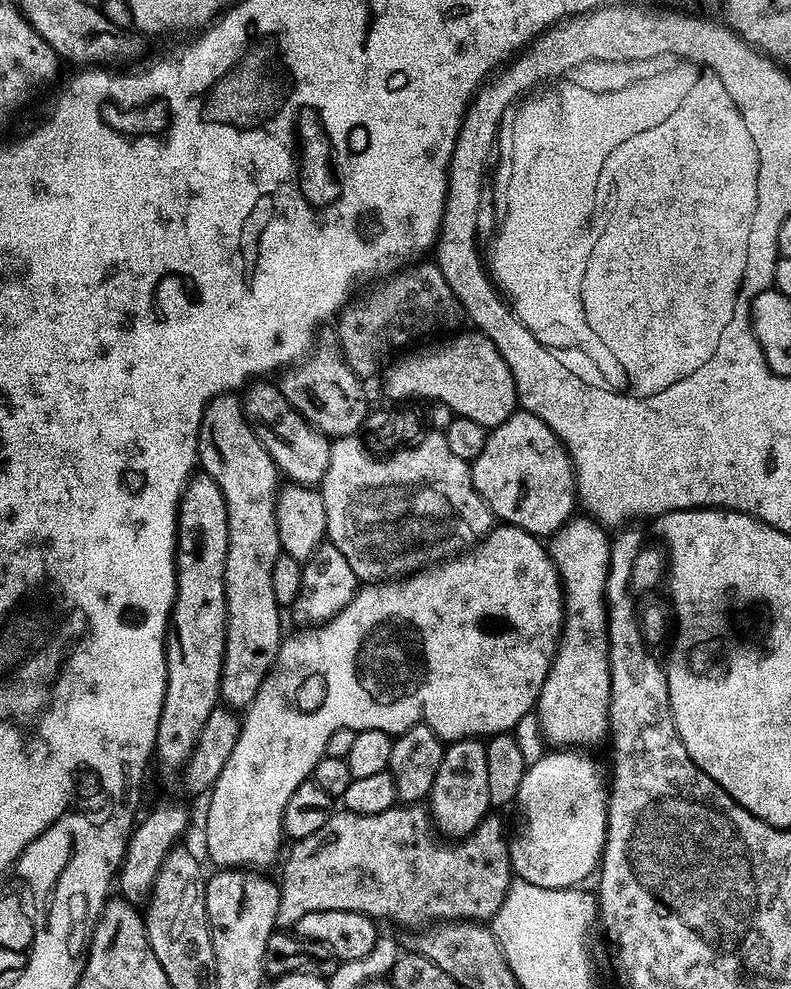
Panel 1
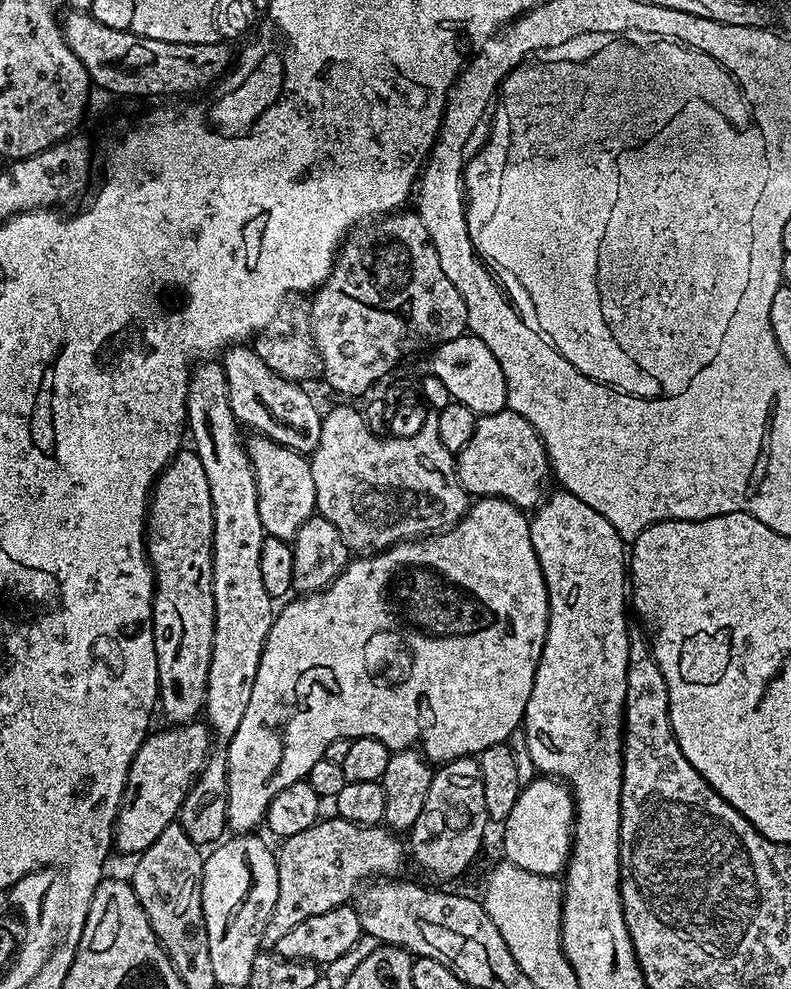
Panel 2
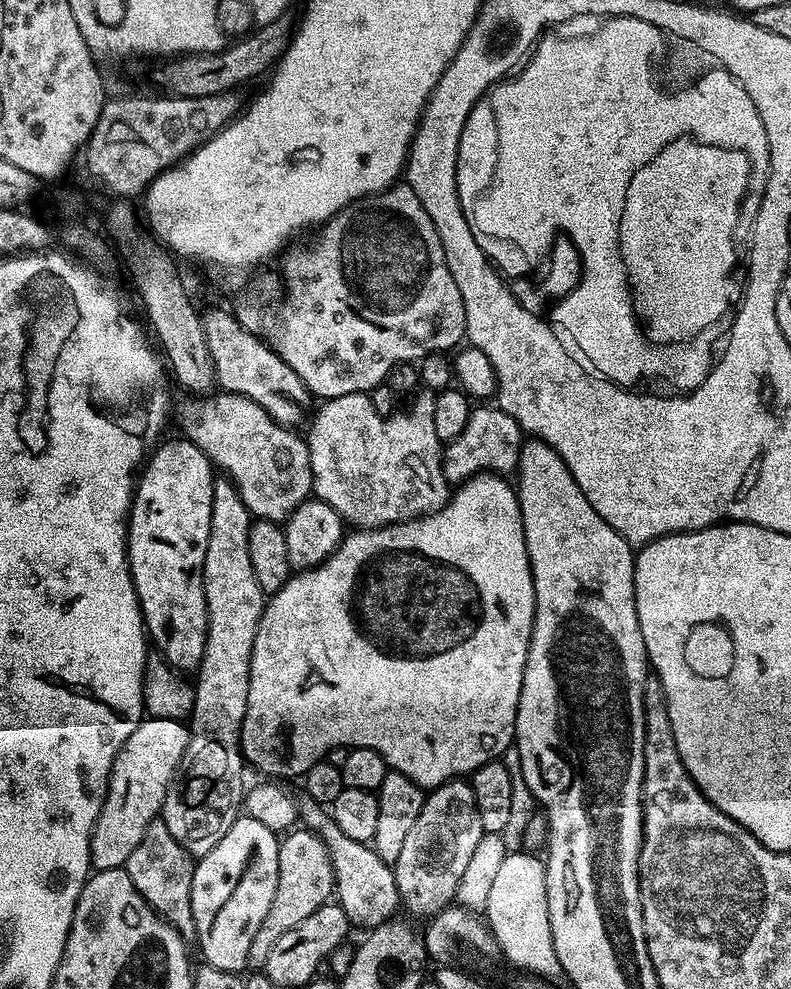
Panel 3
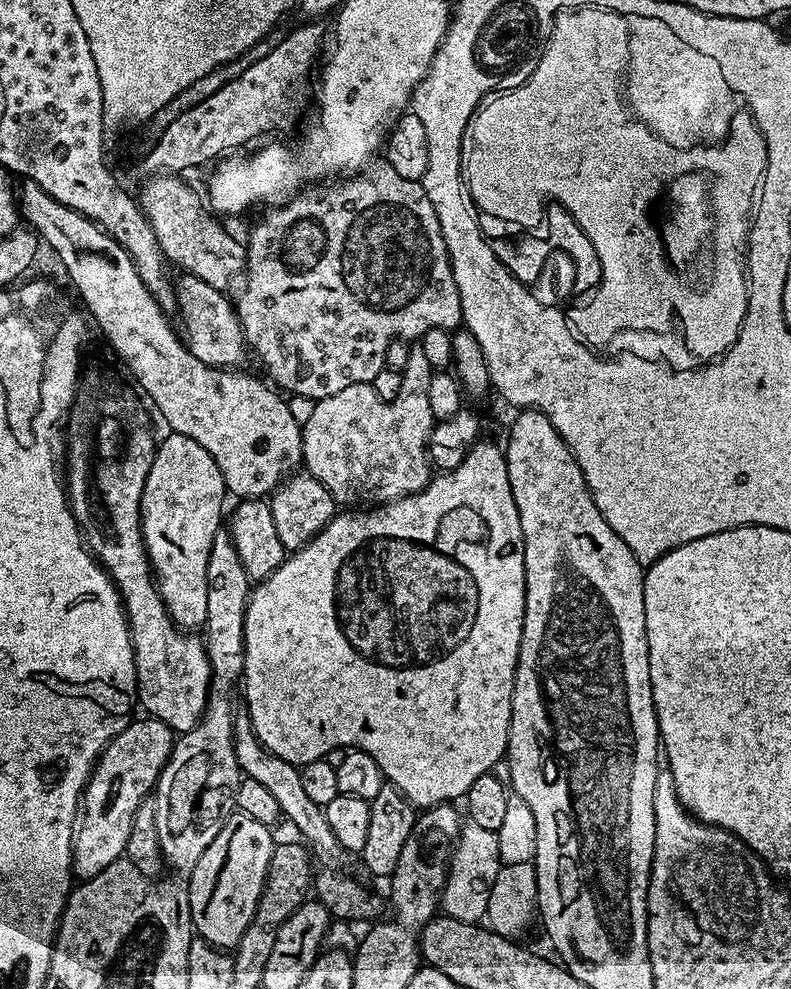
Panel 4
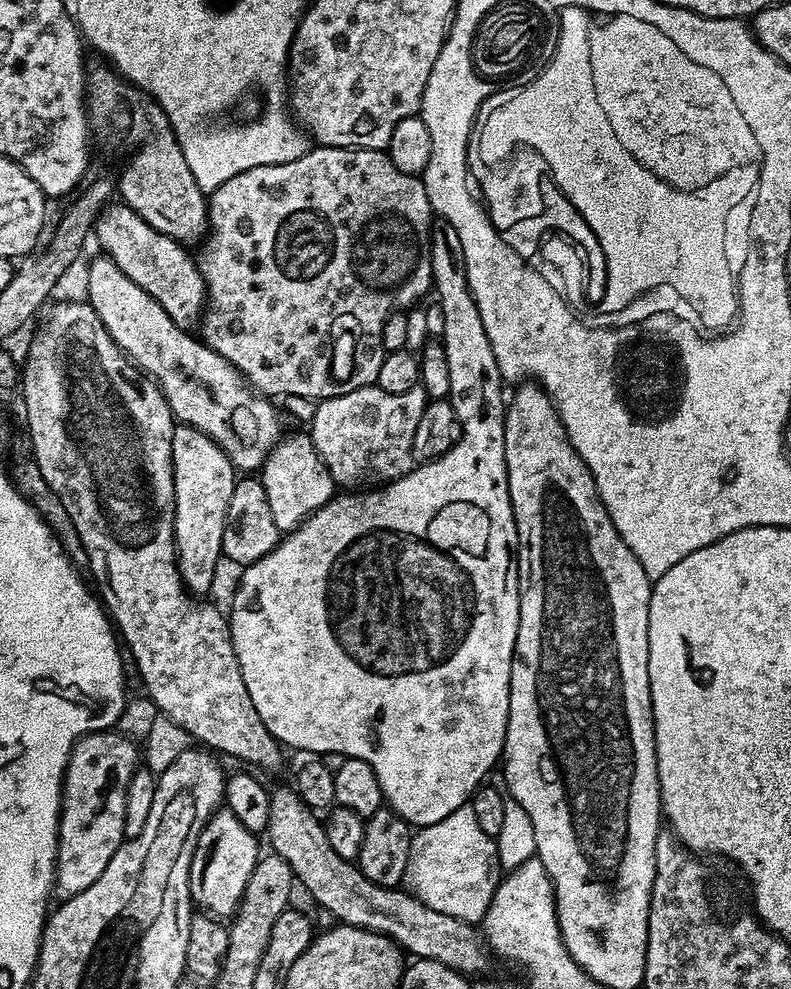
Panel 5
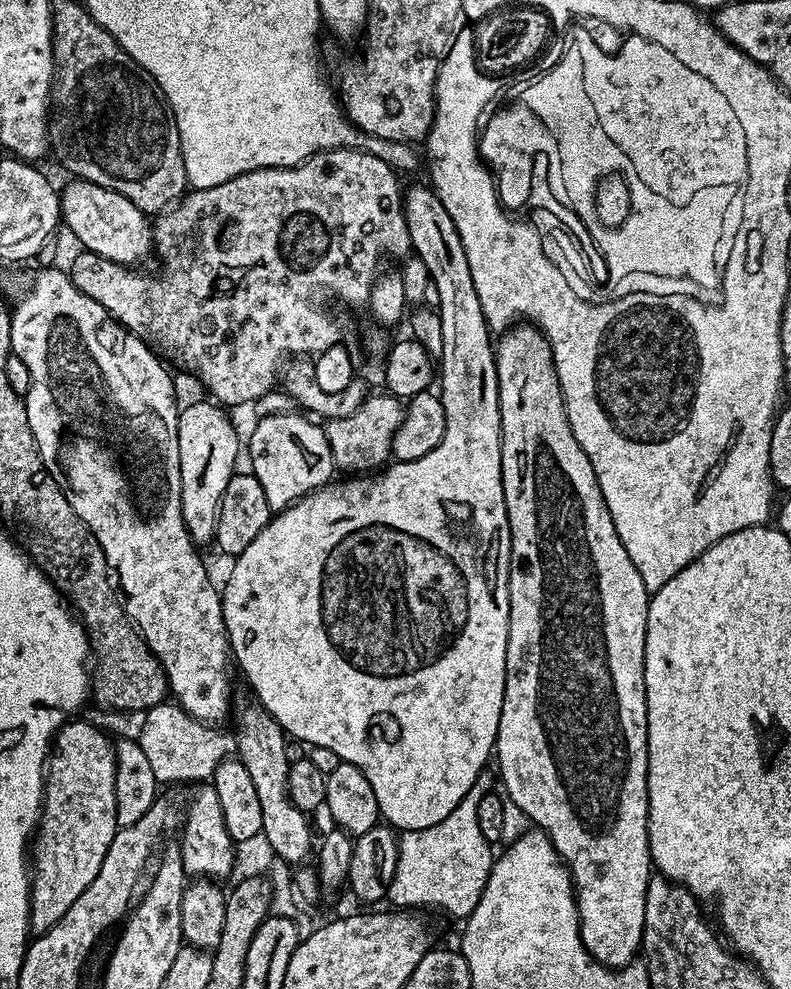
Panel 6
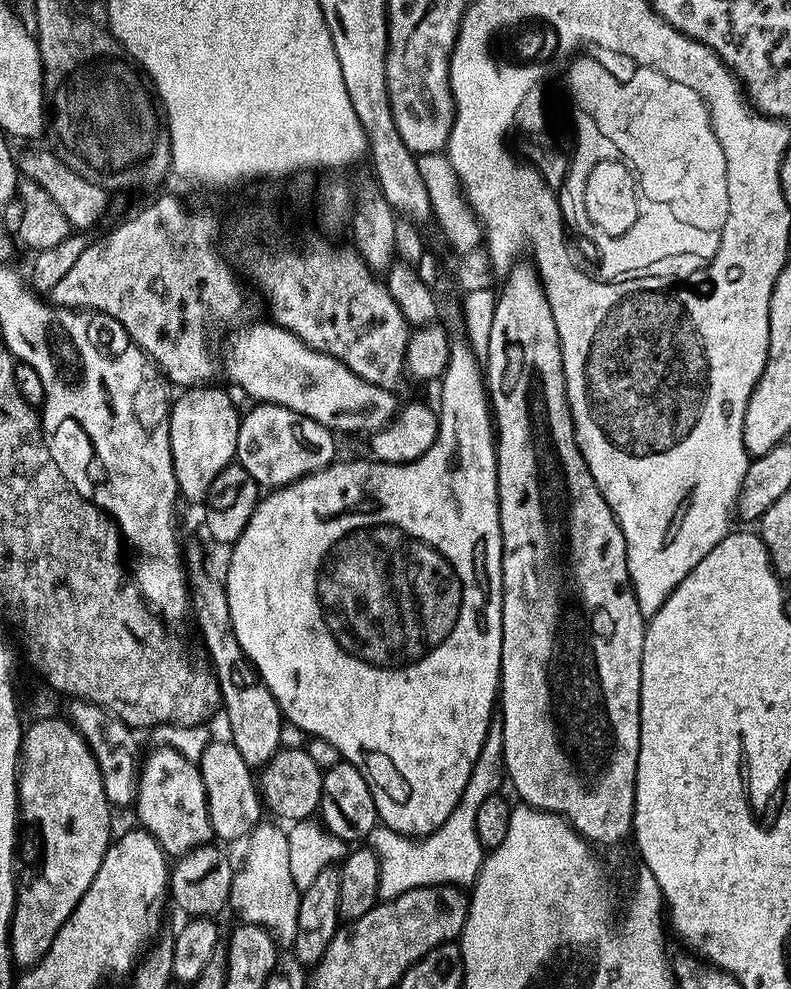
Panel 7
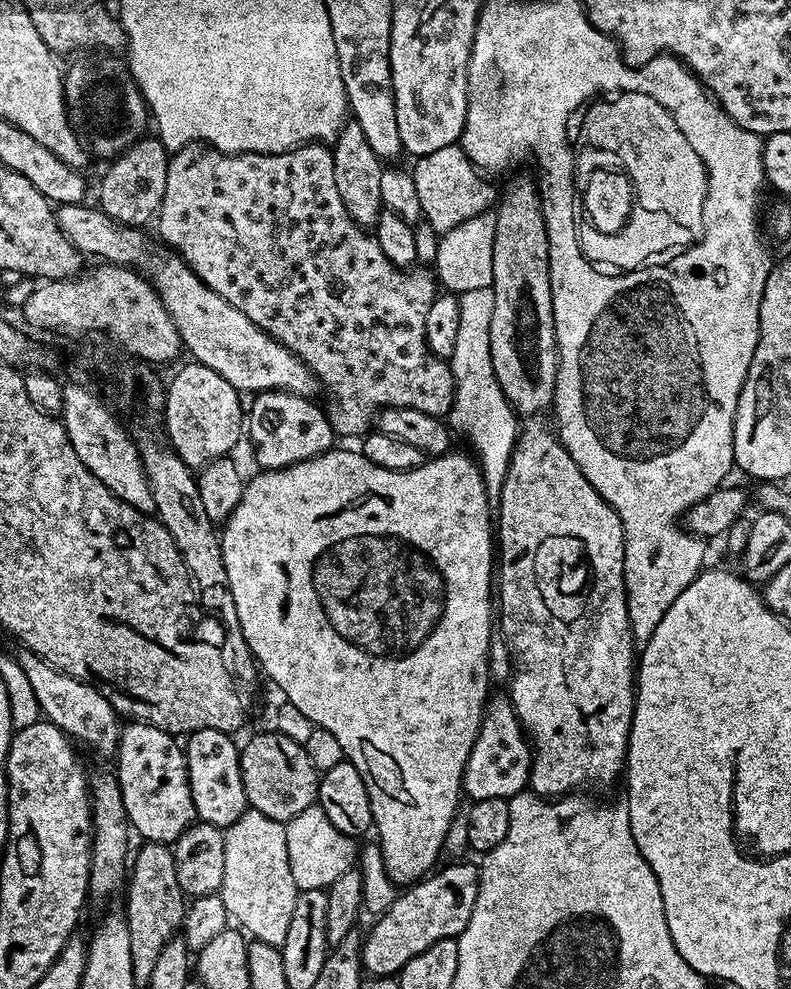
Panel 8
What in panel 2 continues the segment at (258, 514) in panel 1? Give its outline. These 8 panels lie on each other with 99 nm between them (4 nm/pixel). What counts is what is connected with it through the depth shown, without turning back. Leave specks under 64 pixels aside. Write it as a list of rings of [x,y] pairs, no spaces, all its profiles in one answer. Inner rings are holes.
[[[205,358],[191,369],[188,377],[188,419],[186,421],[187,431],[190,433],[190,440],[193,440],[194,451],[196,457],[202,462],[202,470],[206,470],[206,482],[210,482],[210,502],[214,510],[214,538],[212,539],[212,585],[214,586],[214,646],[210,654],[210,674],[206,682],[206,698],[204,699],[203,715],[206,717],[206,723],[214,737],[215,743],[219,746],[211,749],[208,757],[208,763],[205,764],[199,776],[196,778],[195,784],[192,785],[191,790],[186,794],[184,805],[180,808],[178,823],[186,830],[186,834],[197,845],[203,845],[203,840],[212,840],[216,842],[225,835],[226,821],[228,819],[228,749],[224,747],[228,741],[234,738],[234,734],[238,730],[242,718],[246,715],[246,706],[250,703],[250,694],[254,691],[254,678],[258,678],[258,662],[262,662],[262,650],[266,646],[266,638],[270,634],[270,626],[274,619],[274,597],[266,594],[266,586],[262,583],[262,542],[266,535],[264,527],[262,526],[262,518],[258,518],[258,490],[256,489],[256,479],[254,478],[254,470],[252,463],[248,457],[248,450],[246,447],[245,437],[240,437],[242,433],[241,425],[236,419],[234,410],[230,410],[230,386],[226,382],[226,374],[224,373],[223,363],[217,362],[212,358]]]

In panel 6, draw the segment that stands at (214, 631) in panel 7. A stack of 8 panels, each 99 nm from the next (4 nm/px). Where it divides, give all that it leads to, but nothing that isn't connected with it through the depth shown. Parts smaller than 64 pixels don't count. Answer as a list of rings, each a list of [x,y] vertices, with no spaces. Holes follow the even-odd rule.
[[[259,702],[251,703],[242,705],[234,712],[237,728],[234,732],[237,740],[236,754],[254,781],[254,791],[258,793],[258,803],[262,805],[262,832],[270,840],[275,855],[291,866],[300,866],[307,861],[304,859],[308,855],[308,859],[313,855],[314,836],[312,840],[312,828],[308,825],[309,813],[294,806],[292,795],[288,792],[289,741],[280,723],[267,710]]]

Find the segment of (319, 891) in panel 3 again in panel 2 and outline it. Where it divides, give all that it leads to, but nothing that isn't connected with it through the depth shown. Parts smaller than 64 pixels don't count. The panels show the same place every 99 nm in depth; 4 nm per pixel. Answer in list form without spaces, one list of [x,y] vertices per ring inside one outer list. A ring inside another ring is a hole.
[[[321,818],[310,830],[302,830],[302,834],[294,834],[283,841],[278,848],[276,865],[278,866],[278,902],[274,902],[274,910],[266,922],[266,930],[262,934],[261,949],[275,949],[278,938],[284,937],[294,926],[306,922],[306,918],[314,918],[314,914],[326,914],[326,910],[334,910],[338,906],[348,904],[373,878],[392,878],[406,860],[406,844],[397,833],[384,826],[355,824],[339,818]]]

